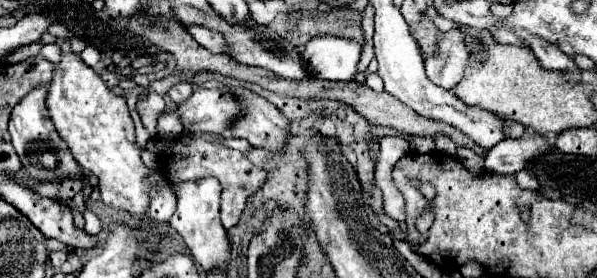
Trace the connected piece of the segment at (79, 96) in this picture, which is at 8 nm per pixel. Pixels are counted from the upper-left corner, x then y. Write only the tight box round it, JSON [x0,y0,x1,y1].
[48,40,150,222]

